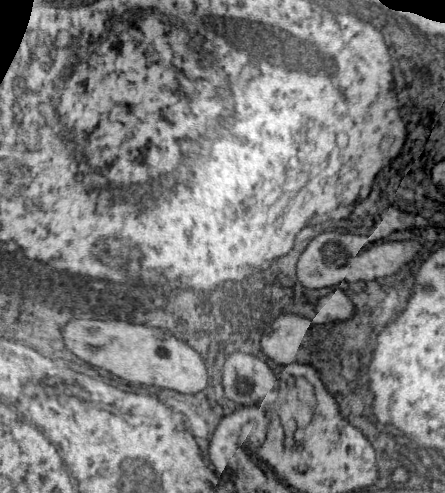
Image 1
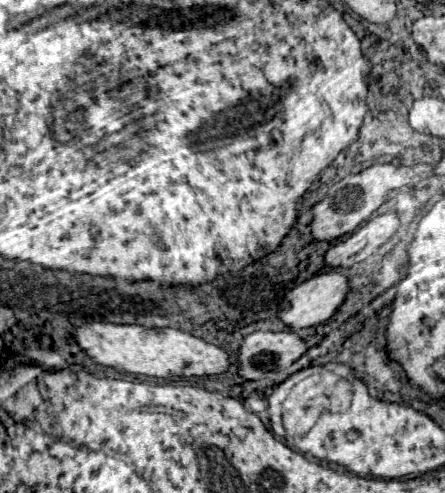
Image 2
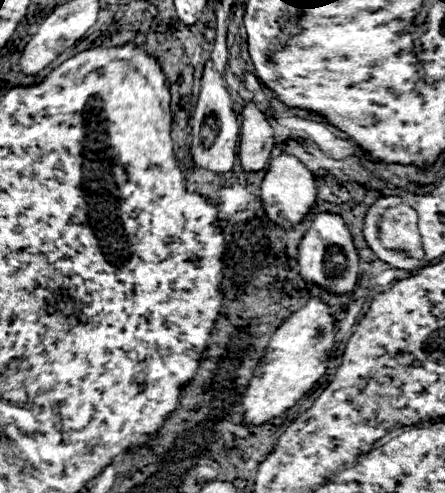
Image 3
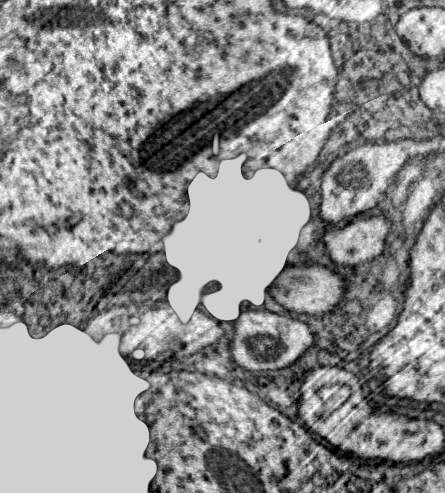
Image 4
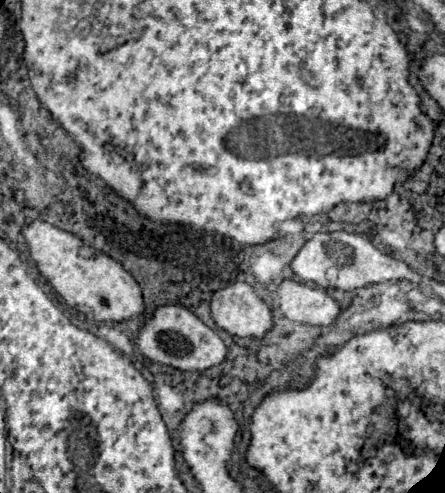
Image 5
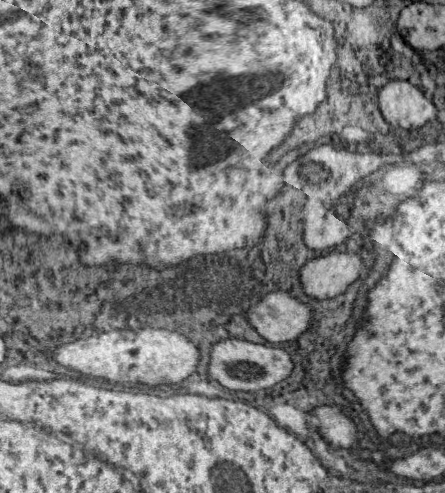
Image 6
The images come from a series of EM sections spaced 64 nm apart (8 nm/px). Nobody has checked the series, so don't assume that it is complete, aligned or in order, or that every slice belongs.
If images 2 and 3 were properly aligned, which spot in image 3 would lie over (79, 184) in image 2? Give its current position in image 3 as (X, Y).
(110, 355)

